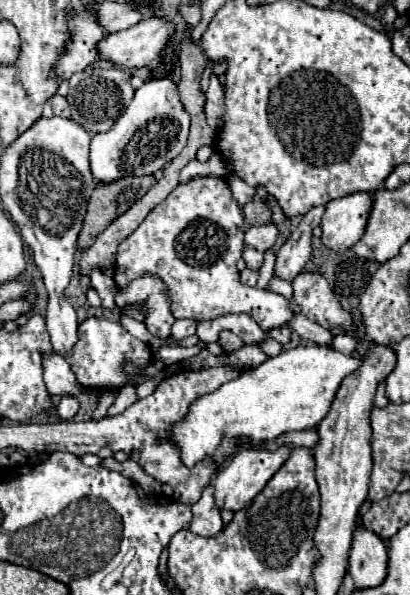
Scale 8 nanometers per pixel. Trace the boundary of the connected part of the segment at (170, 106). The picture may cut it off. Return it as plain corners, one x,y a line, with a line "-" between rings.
171,78
147,80
137,92
127,112
119,118
113,130
95,134
91,138
91,172
95,182
113,182
123,176
155,174
167,162
171,162
189,136
189,112
179,100
177,84

